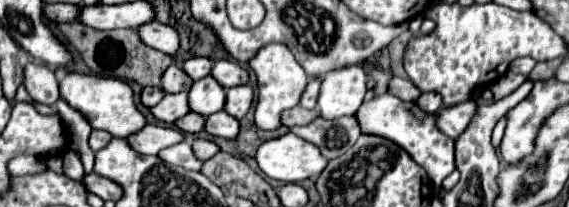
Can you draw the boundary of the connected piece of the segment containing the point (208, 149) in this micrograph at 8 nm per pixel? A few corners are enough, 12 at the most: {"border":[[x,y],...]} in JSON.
{"border":[[196,139],[192,149],[202,161],[220,151],[214,141]]}

